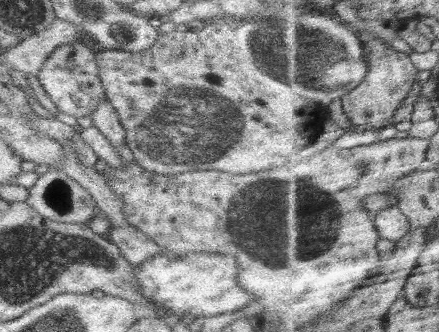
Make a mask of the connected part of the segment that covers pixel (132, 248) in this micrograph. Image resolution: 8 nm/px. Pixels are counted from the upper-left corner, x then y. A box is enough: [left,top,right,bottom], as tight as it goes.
[107,227,160,267]

